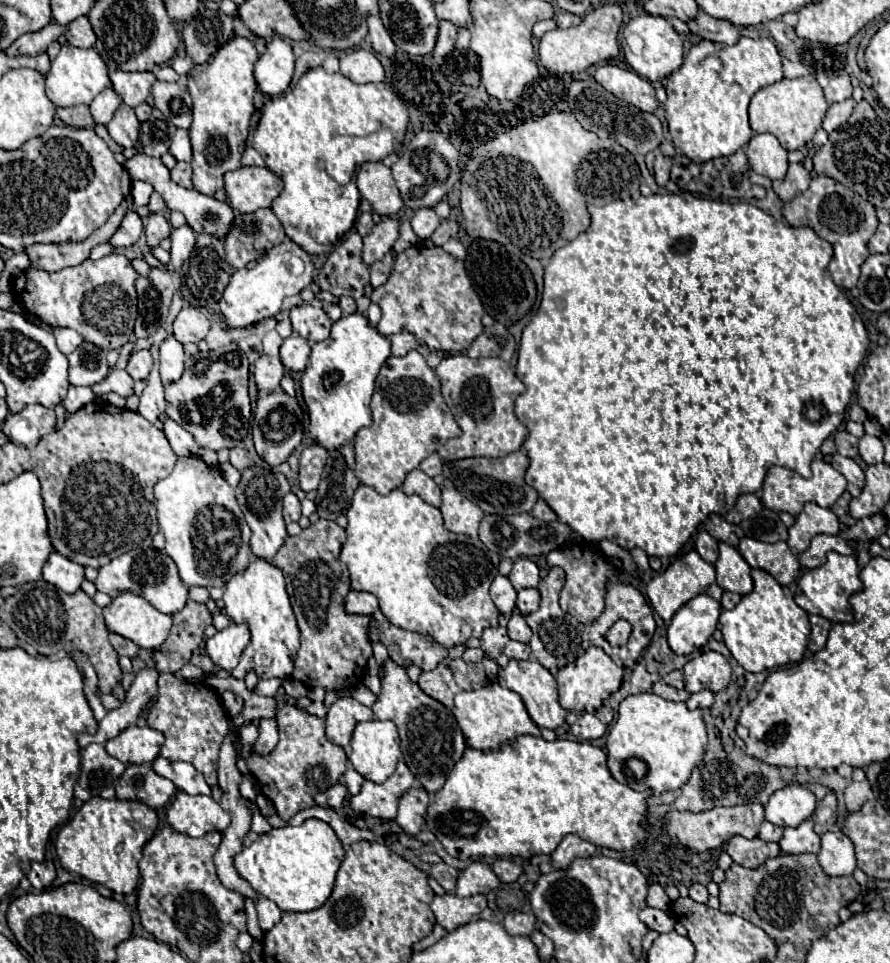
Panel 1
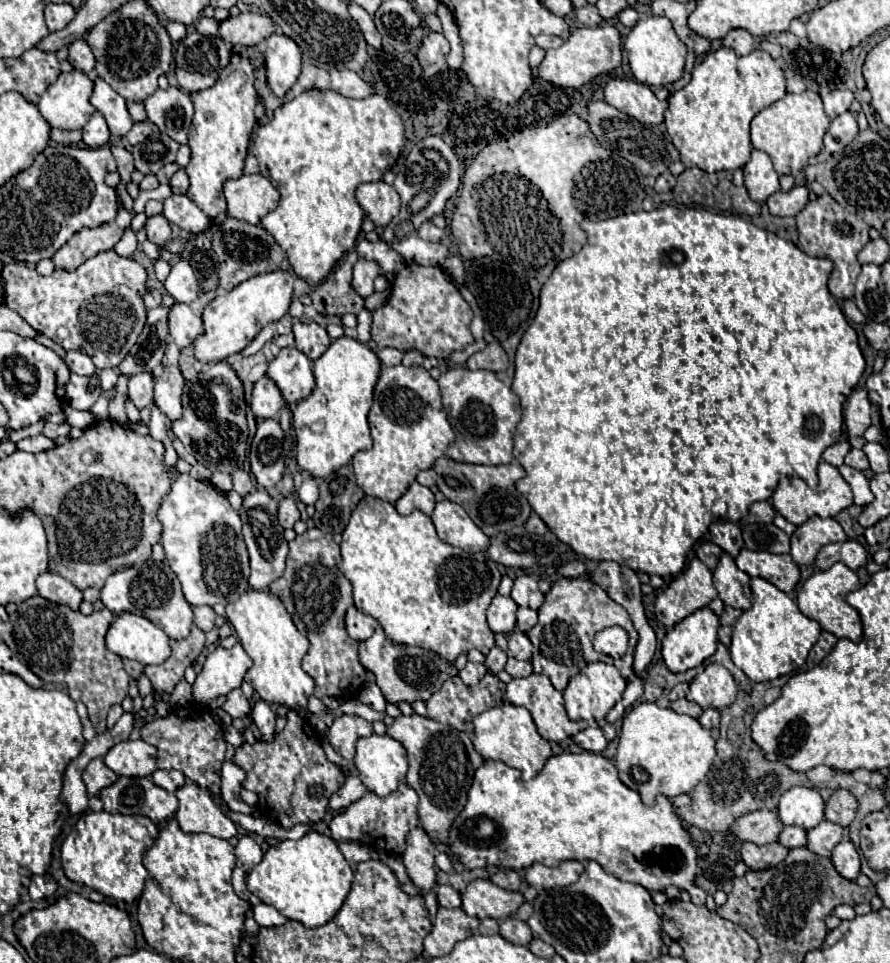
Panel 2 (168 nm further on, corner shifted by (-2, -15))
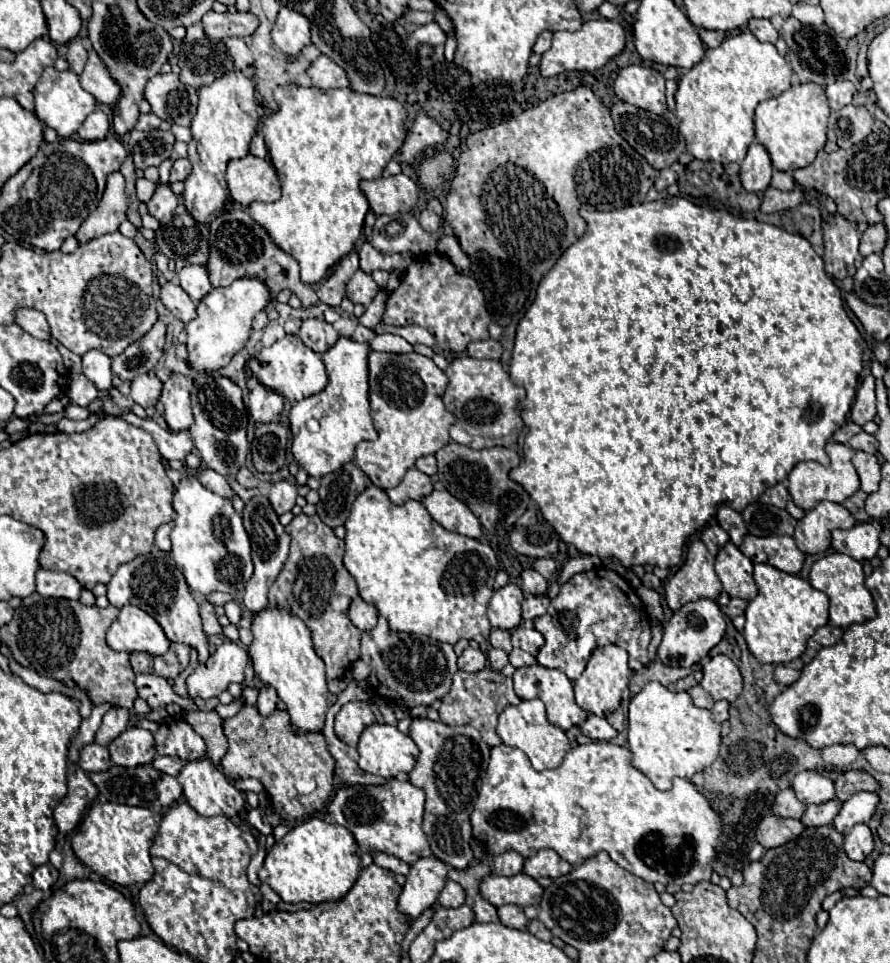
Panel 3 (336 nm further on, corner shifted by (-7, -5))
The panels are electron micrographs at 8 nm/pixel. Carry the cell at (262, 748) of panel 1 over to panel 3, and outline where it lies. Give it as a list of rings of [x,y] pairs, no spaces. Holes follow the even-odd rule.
[[[271,686],[261,688],[259,690],[259,698],[257,698],[257,710],[259,710],[259,714],[271,716],[275,712],[275,708],[277,708],[277,700],[279,698],[277,698],[275,688],[271,688]]]

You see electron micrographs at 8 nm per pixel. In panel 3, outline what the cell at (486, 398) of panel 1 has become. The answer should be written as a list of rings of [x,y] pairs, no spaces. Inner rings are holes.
[[[471,356],[455,358],[445,370],[449,386],[445,390],[445,404],[455,416],[455,424],[449,434],[455,442],[483,450],[491,446],[513,446],[523,430],[519,402],[525,398],[525,390],[511,382],[509,374],[497,360],[477,360]]]

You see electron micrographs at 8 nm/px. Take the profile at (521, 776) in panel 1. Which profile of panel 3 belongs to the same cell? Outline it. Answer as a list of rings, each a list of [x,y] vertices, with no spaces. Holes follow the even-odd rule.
[[[611,742],[575,746],[567,752],[559,768],[537,772],[519,748],[499,744],[491,748],[491,760],[481,782],[479,798],[471,812],[471,826],[473,836],[483,842],[491,856],[515,850],[523,854],[523,858],[529,858],[539,848],[549,846],[563,860],[579,866],[595,852],[605,850],[615,864],[645,882],[699,884],[711,880],[715,842],[721,834],[717,812],[689,780],[675,778],[671,790],[657,790],[645,774],[631,766],[631,752],[623,746],[615,746]]]

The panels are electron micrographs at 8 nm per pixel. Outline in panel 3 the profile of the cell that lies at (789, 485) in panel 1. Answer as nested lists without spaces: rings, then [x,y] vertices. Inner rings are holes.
[[[829,442],[827,444],[827,456],[831,460],[831,464],[825,468],[817,462],[801,462],[797,464],[789,476],[787,476],[787,490],[793,498],[793,502],[803,508],[805,512],[815,508],[819,502],[823,500],[831,500],[831,502],[843,502],[845,498],[853,496],[857,490],[859,490],[859,476],[853,468],[853,450],[845,444],[837,444],[837,442]]]

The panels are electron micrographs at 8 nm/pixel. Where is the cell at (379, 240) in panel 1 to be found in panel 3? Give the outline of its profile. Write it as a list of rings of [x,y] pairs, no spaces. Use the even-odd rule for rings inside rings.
[[[361,268],[351,276],[351,280],[347,284],[347,298],[353,304],[367,306],[375,298],[377,292],[379,292],[379,286],[375,284],[373,276]]]

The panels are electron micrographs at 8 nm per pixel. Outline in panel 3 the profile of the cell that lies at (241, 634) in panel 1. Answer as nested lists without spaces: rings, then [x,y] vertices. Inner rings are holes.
[[[223,642],[209,656],[207,662],[199,664],[193,676],[187,678],[187,690],[191,698],[215,698],[227,690],[231,682],[243,682],[243,670],[249,664],[249,654],[241,644]]]

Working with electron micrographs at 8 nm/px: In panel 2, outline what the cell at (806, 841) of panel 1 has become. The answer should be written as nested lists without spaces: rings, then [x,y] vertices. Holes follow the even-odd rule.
[[[822,820],[816,828],[810,830],[810,840],[806,848],[810,848],[812,852],[818,852],[820,856],[830,856],[832,848],[844,838],[844,834],[846,830],[840,824]]]

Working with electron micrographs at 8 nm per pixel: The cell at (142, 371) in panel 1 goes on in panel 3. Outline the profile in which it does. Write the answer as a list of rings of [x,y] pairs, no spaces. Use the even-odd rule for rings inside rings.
[[[147,372],[147,374],[139,374],[139,378],[131,380],[131,398],[141,404],[143,408],[155,406],[161,394],[161,380]]]

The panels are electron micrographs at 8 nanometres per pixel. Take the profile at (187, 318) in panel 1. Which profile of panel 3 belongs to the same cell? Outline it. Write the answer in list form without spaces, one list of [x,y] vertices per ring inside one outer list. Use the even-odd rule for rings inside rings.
[[[167,282],[161,288],[161,302],[183,324],[191,322],[191,318],[195,318],[197,314],[197,306],[191,302],[187,292],[177,282]]]

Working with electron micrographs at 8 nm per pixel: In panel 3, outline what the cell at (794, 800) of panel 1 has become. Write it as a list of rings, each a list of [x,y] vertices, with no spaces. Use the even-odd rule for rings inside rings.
[[[799,772],[793,778],[793,792],[803,804],[823,804],[835,798],[835,788],[833,782],[823,776],[821,772]]]

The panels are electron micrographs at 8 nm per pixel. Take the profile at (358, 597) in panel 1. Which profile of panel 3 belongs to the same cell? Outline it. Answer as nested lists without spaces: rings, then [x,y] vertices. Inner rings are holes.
[[[355,598],[349,606],[349,618],[351,622],[359,628],[359,630],[373,630],[375,622],[377,622],[377,608],[373,604],[363,602],[361,598]]]

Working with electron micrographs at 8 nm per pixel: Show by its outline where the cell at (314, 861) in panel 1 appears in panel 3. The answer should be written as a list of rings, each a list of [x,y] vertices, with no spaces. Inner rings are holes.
[[[307,818],[283,836],[265,856],[265,864],[259,872],[259,880],[269,884],[283,902],[337,902],[341,900],[361,872],[361,860],[357,854],[357,842],[353,834],[337,824],[327,824],[319,818]]]

